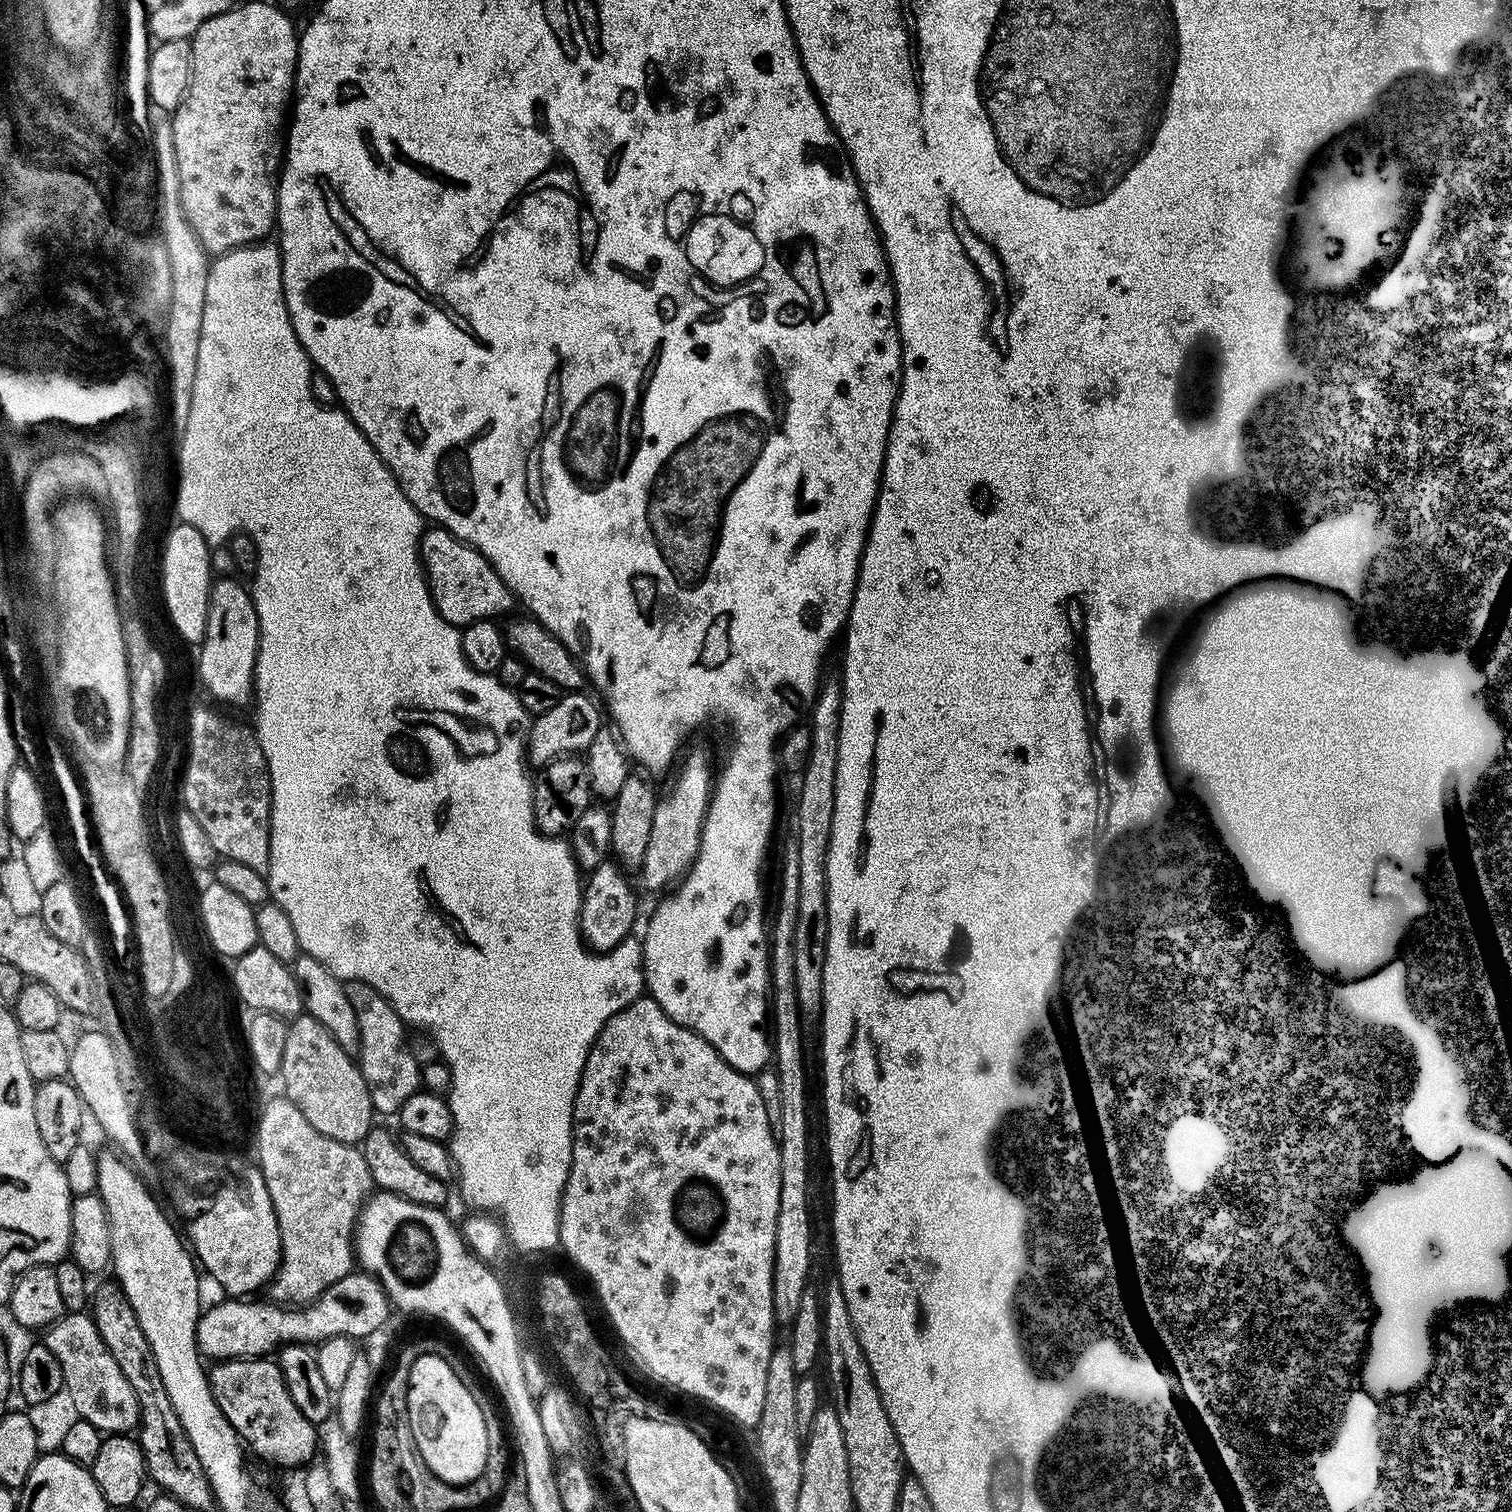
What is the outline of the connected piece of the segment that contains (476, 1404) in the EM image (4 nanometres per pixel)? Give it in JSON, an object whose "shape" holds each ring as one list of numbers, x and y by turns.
{"shape":[[425,1354,417,1358,410,1370,408,1383,408,1417,410,1430,414,1434,414,1442,430,1470,448,1484,469,1484,486,1466,488,1457,488,1435,486,1422,482,1418,480,1401,477,1393,472,1393,460,1381,460,1376,444,1361,440,1354]]}

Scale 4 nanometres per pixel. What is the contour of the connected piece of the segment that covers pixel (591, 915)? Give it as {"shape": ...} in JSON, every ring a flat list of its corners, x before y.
{"shape":[[609,858,597,868,587,873,582,884,580,897,580,934,584,943,594,952,612,952,624,940,633,935,632,927,636,924,636,892,628,881,629,873,615,859]]}

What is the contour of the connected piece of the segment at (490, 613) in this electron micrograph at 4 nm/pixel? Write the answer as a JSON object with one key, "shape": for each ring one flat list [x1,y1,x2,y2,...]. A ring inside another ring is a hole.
{"shape":[[432,526,421,536,420,565,424,567,424,577,428,580,428,589,440,617,456,628,462,630,470,622,507,617,514,605,512,591,486,557,445,528]]}

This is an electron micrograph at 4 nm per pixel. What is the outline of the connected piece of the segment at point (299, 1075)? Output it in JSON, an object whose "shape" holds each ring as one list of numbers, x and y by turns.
{"shape":[[301,1014,288,1024,286,1050,282,1054,284,1088,287,1099,302,1110,306,1122,343,1144,359,1145,374,1126,370,1090,360,1073,359,1063,330,1038,330,1030,313,1016]]}

